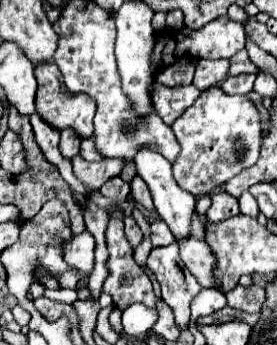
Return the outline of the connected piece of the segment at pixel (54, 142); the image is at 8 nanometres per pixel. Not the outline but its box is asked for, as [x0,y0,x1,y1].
[30,113,92,195]

